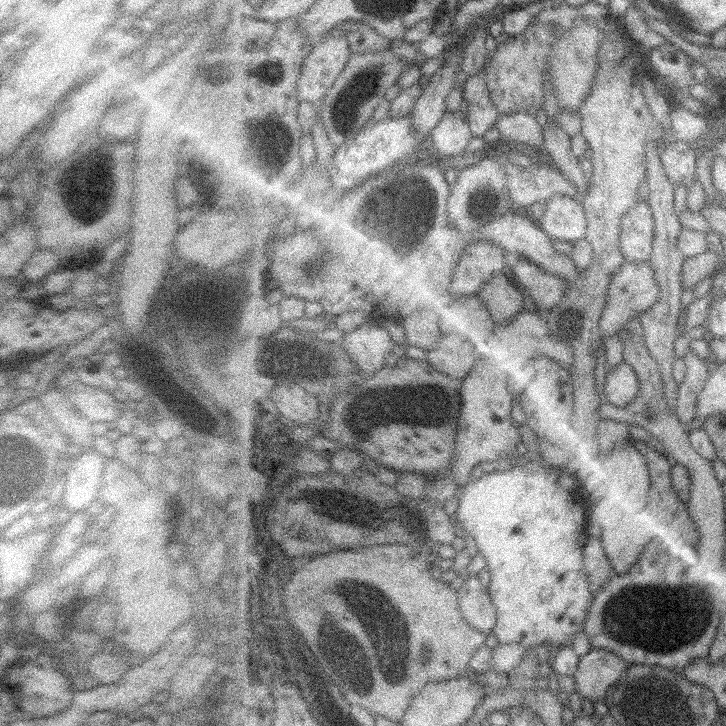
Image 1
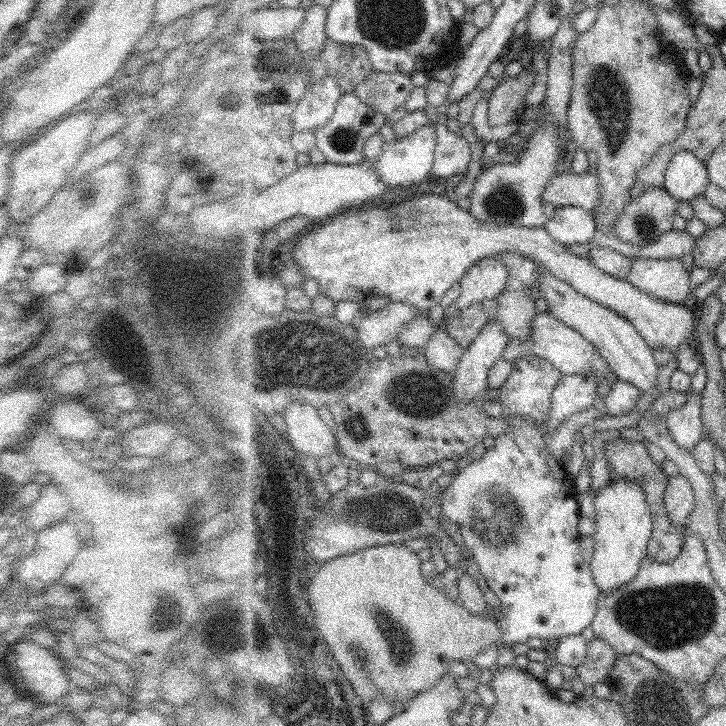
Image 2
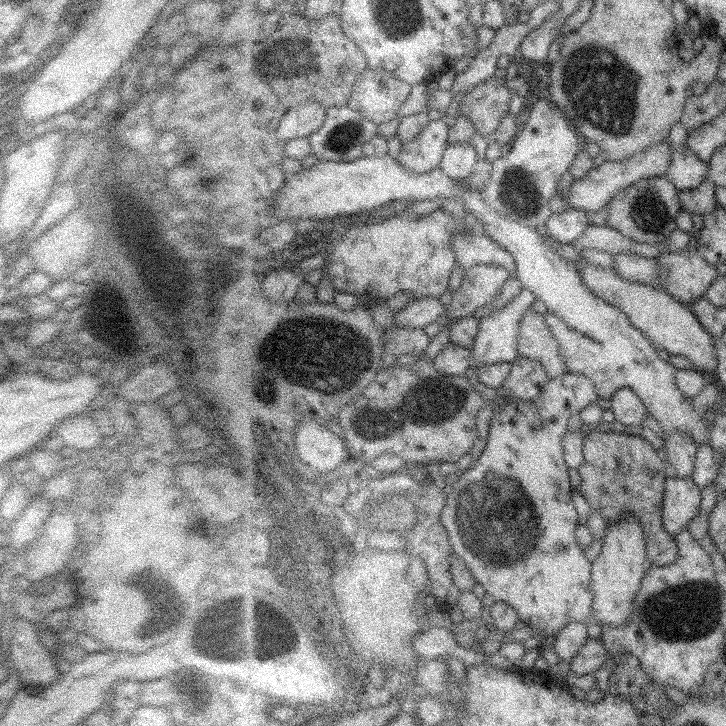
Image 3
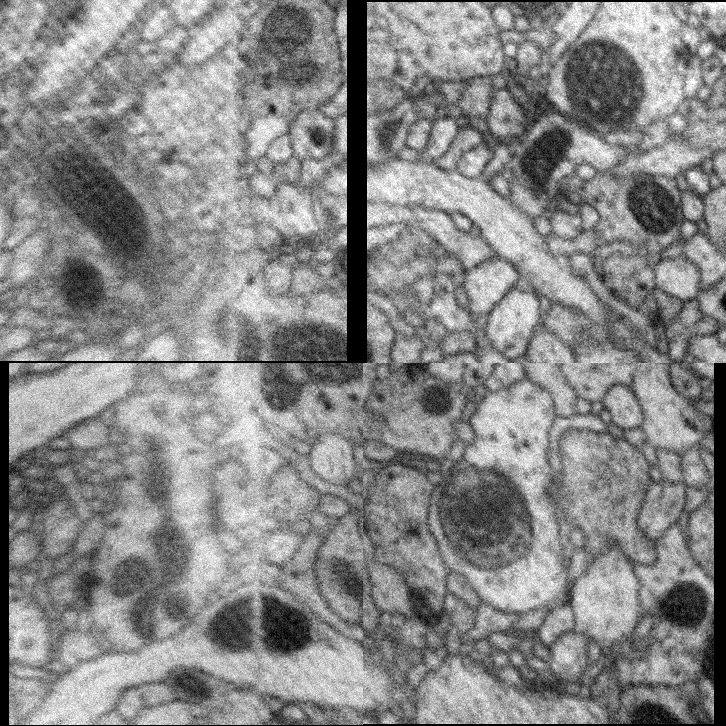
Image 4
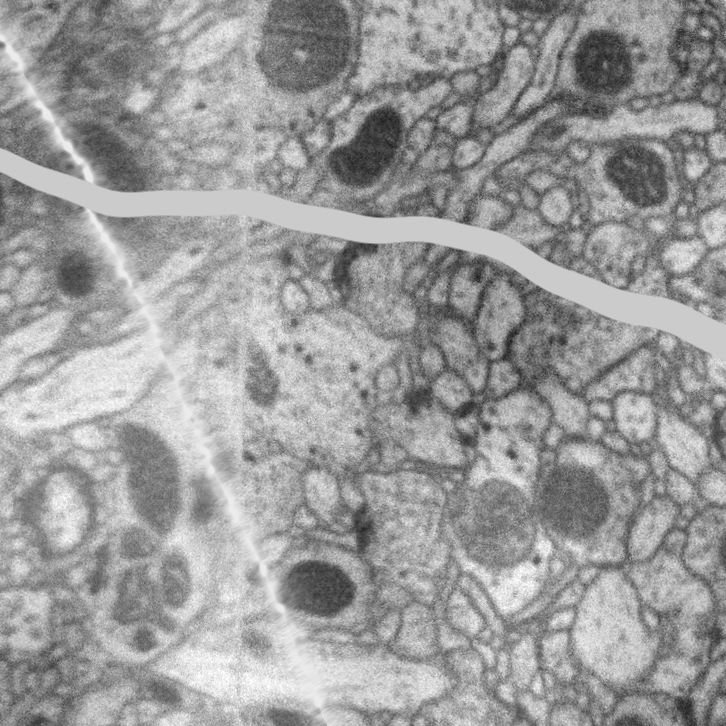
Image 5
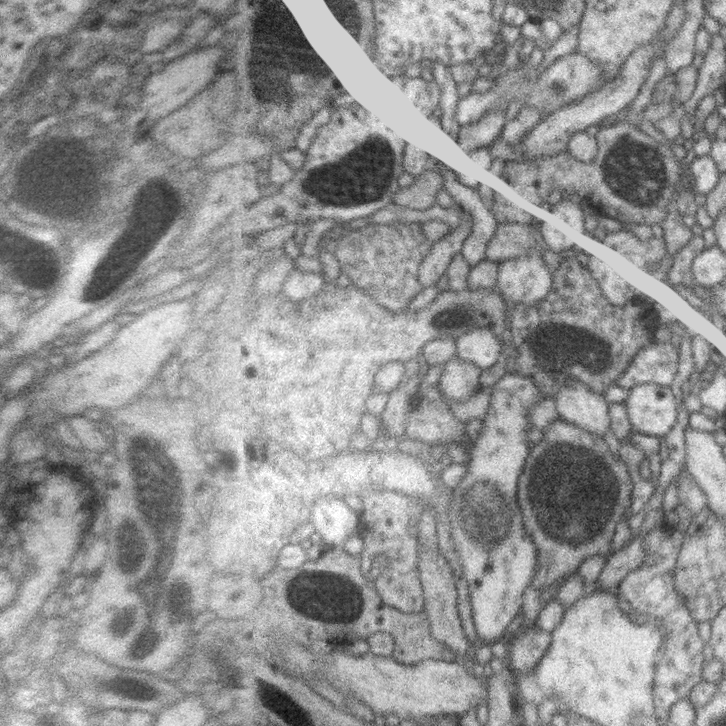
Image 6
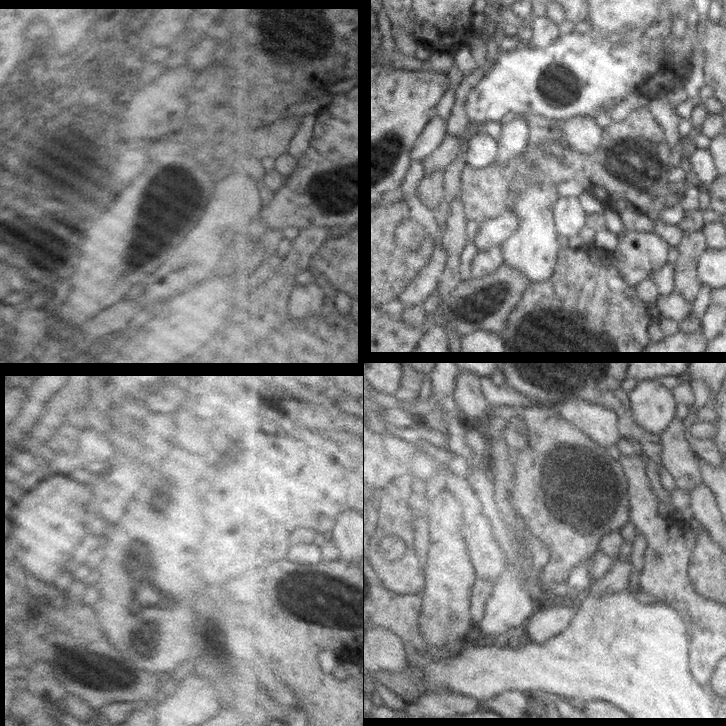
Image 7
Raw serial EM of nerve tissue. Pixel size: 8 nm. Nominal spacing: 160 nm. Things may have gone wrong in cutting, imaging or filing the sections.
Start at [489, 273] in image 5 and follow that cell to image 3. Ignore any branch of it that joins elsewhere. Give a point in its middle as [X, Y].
[481, 284]

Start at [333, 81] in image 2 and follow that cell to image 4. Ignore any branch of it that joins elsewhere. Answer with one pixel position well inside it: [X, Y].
[264, 131]

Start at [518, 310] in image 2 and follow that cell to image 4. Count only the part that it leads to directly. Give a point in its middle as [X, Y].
[558, 361]

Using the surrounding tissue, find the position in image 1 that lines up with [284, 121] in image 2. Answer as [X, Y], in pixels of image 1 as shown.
[277, 106]

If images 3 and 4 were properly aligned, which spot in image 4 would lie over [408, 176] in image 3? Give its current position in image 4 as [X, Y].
[412, 178]

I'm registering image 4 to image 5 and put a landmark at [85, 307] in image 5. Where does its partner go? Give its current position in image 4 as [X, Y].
[71, 299]

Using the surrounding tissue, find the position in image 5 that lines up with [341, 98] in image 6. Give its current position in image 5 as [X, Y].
[352, 78]

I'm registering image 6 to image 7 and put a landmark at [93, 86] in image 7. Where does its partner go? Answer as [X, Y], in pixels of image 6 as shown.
[88, 89]

